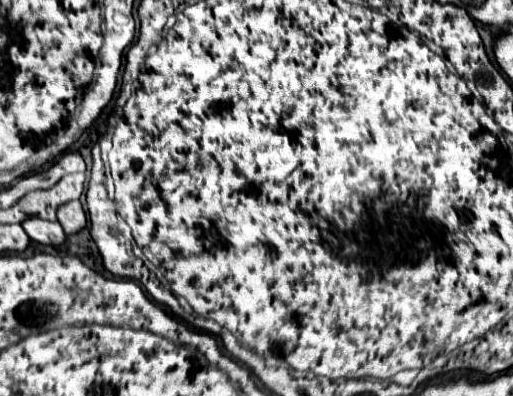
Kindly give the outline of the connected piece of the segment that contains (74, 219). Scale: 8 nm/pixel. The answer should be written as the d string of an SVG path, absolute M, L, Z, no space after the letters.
M81 202L61 204L57 208L57 220L59 220L61 228L65 230L65 234L75 234L81 228L85 228L85 224L87 224L87 218L85 218L85 212L81 208Z

